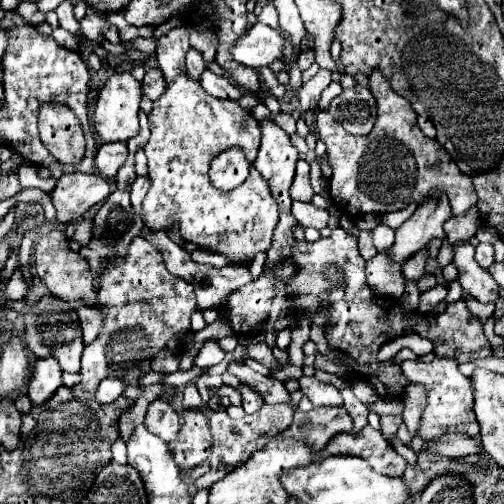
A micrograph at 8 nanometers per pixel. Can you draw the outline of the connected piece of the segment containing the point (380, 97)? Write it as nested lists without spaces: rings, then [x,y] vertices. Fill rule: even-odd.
[[[374,69],[368,77],[370,91],[378,103],[378,119],[372,133],[364,137],[350,135],[342,125],[328,113],[318,111],[316,131],[318,137],[326,143],[328,165],[332,167],[330,177],[330,197],[340,213],[348,217],[358,217],[364,213],[384,215],[388,211],[398,211],[408,207],[408,203],[422,205],[430,199],[432,191],[446,193],[452,209],[452,217],[468,213],[476,205],[478,197],[472,189],[472,179],[456,167],[452,157],[444,153],[444,147],[436,139],[428,139],[416,125],[416,111],[404,97],[392,93],[388,79],[380,69]],[[404,199],[404,201],[394,201]],[[394,201],[394,203],[390,203]]]

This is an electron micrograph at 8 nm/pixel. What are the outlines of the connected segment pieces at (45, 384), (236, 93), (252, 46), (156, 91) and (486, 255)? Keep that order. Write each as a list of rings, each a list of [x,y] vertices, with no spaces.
[[[54,357],[38,359],[34,363],[34,371],[28,383],[28,397],[32,405],[44,405],[48,397],[54,395],[54,391],[62,385],[62,371]]]
[[[212,71],[202,73],[200,85],[202,85],[202,89],[206,89],[208,95],[218,97],[218,99],[236,99],[238,101],[244,95],[244,91],[236,83],[232,83],[228,77],[216,75]]]
[[[254,23],[250,31],[236,39],[236,45],[232,45],[230,53],[232,59],[246,67],[262,67],[270,65],[274,59],[280,59],[282,47],[284,41],[278,31],[264,23]]]
[[[158,69],[146,71],[144,81],[142,81],[142,91],[150,101],[156,101],[156,97],[160,97],[164,93],[164,77],[160,75]]]
[[[490,243],[476,245],[476,261],[480,267],[490,267],[494,263],[494,247]]]

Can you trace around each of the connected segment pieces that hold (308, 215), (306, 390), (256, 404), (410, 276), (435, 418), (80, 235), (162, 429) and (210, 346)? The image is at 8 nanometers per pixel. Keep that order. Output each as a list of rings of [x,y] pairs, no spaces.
[[[294,201],[292,203],[292,215],[296,217],[296,221],[304,227],[314,227],[314,229],[322,229],[328,225],[328,211],[320,209],[312,203],[302,203],[302,201]]]
[[[300,377],[298,379],[302,393],[318,407],[318,405],[342,405],[342,397],[334,385],[322,383],[316,377]]]
[[[242,383],[242,407],[244,407],[244,411],[246,413],[258,413],[258,409],[262,407],[262,397],[258,397],[256,395],[256,391],[254,389],[250,389],[248,385],[244,385]]]
[[[428,249],[416,253],[416,257],[410,257],[402,267],[404,279],[418,283],[426,275],[426,259],[428,259]]]
[[[434,359],[432,363],[424,361],[402,361],[400,369],[404,377],[412,377],[414,383],[422,383],[428,393],[428,405],[420,419],[418,437],[422,437],[424,443],[434,441],[436,437],[442,437],[444,433],[468,433],[470,437],[478,437],[480,427],[476,421],[476,415],[472,411],[472,385],[470,377],[464,377],[458,371],[458,363],[450,359]]]
[[[86,219],[78,221],[74,241],[78,241],[80,245],[86,245],[90,241],[90,237],[92,237],[92,221],[86,221]]]
[[[156,399],[150,403],[148,413],[146,413],[146,425],[148,429],[158,435],[160,439],[164,439],[166,443],[170,443],[172,439],[178,437],[180,431],[180,417],[174,411],[174,407],[168,401]]]
[[[208,341],[204,343],[204,347],[200,349],[200,353],[194,359],[194,365],[198,367],[210,367],[220,363],[225,357],[225,352],[222,351],[216,341]]]

